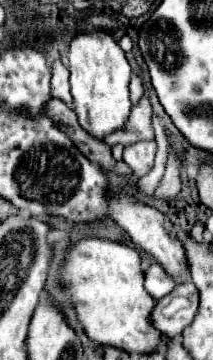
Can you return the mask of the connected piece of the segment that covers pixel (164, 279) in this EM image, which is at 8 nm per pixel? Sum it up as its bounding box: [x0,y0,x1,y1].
[145,264,177,300]

